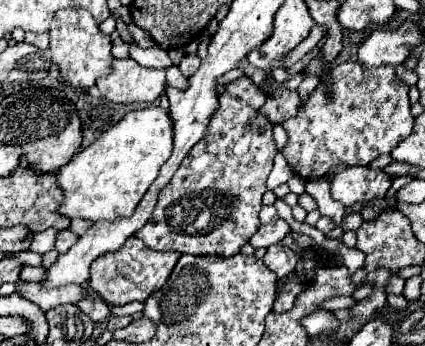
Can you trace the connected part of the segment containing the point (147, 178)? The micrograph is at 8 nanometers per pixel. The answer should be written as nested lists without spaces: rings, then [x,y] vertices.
[[[151,106],[125,114],[123,120],[103,132],[89,148],[75,154],[71,162],[59,170],[57,182],[65,190],[65,200],[59,206],[59,214],[93,222],[131,216],[145,190],[157,178],[159,166],[171,156],[171,152],[173,124],[167,110],[161,106]]]

